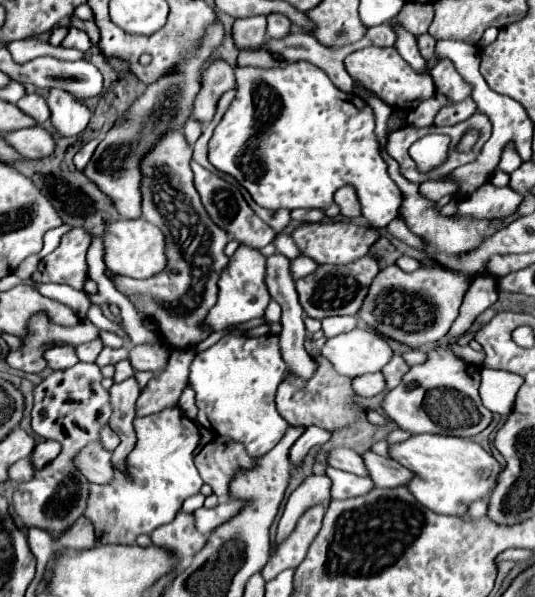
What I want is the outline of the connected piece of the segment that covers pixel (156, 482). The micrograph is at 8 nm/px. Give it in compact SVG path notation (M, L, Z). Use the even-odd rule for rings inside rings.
M180 408L136 418L134 428L138 442L126 458L126 470L114 468L110 484L90 484L84 516L94 524L98 544L134 544L140 534L152 534L174 520L182 502L204 484L192 456L200 444L200 430Z

